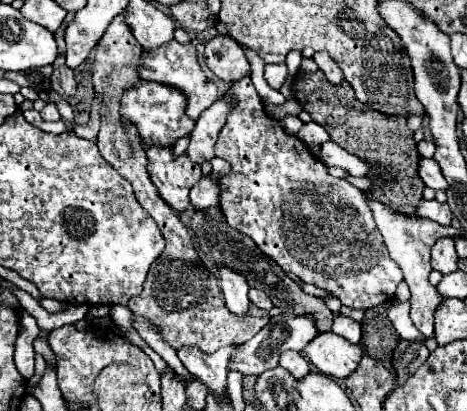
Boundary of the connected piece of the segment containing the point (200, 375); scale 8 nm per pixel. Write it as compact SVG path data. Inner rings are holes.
M185 345L183 349L177 349L177 357L191 375L209 387L209 391L221 395L227 389L227 363L235 349L237 345L227 345L215 353L203 353L199 347Z

